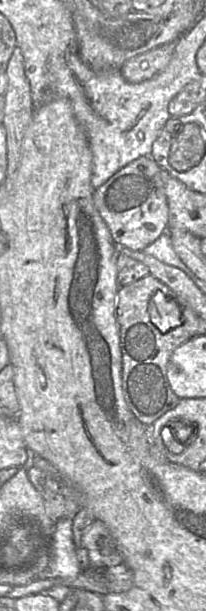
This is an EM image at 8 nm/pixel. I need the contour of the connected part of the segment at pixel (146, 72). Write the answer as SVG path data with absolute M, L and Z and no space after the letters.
M177 41L156 47L127 60L120 68L123 78L129 83L148 80L169 64Z

